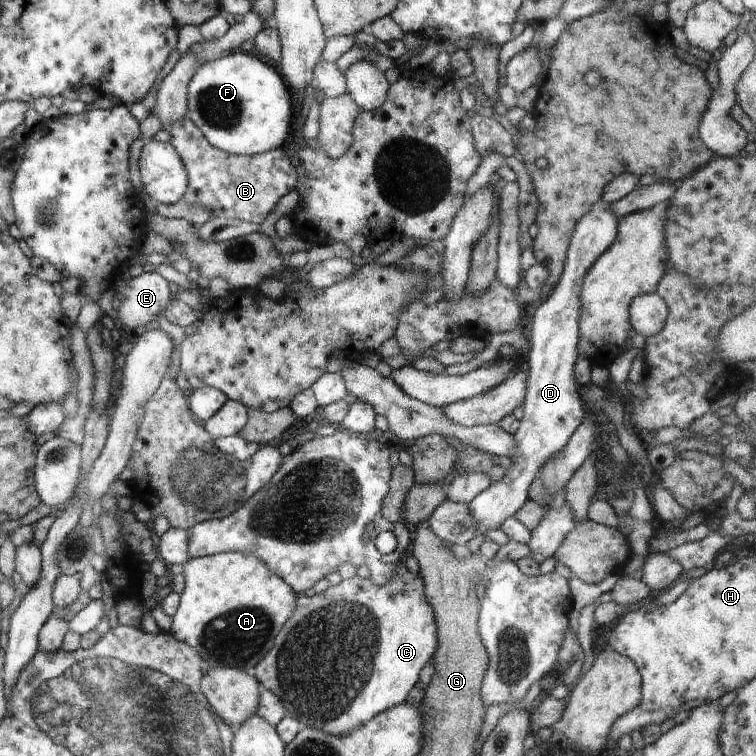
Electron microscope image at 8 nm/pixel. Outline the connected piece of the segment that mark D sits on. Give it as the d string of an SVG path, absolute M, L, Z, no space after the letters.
M590 210L574 229L560 280L552 292L540 301L532 314L528 355L527 393L524 415L519 420L518 430L513 437L517 448L511 457L515 466L505 471L504 479L492 483L486 490L469 502L472 516L477 521L476 535L487 537L488 530L501 528L502 523L514 517L516 511L529 499L528 487L534 475L554 453L565 448L570 437L584 418L583 402L578 393L579 384L574 376L579 343L579 322L581 310L581 290L587 270L600 255L615 241L620 222L610 210Z

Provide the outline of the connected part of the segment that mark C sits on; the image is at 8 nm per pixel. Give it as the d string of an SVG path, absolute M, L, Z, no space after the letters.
M402 562L396 569L395 575L390 579L390 582L383 585L377 585L371 577L365 579L356 574L353 577L342 579L338 585L331 585L322 594L318 593L311 597L305 594L297 595L294 612L283 624L280 634L276 636L274 648L271 648L268 654L256 666L253 666L251 673L260 682L261 687L268 689L282 701L284 708L287 710L286 714L291 714L293 717L298 718L306 727L314 727L338 736L355 731L383 710L388 710L393 706L408 702L410 690L418 682L423 666L428 662L432 662L437 646L437 624L432 607L425 598L422 577L418 573L410 572L404 562Z

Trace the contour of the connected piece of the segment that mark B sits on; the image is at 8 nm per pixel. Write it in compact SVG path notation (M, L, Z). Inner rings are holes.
M187 114L165 130L187 172L188 186L183 199L190 204L204 205L213 216L259 225L274 210L281 196L297 188L298 175L290 147L252 156L230 154L212 146Z

